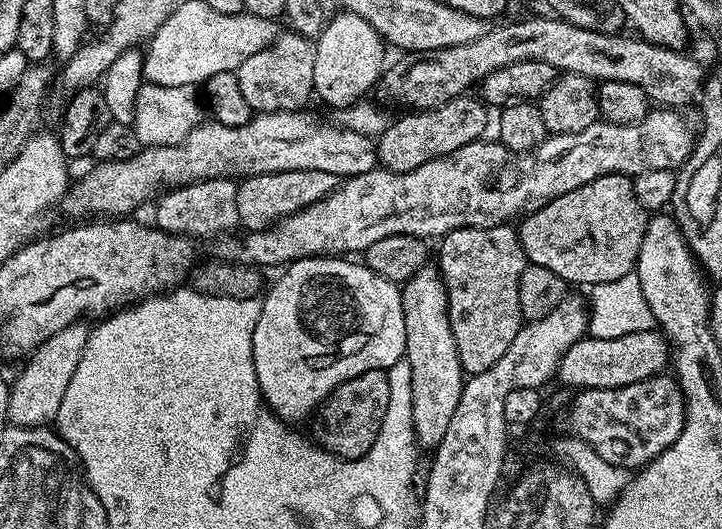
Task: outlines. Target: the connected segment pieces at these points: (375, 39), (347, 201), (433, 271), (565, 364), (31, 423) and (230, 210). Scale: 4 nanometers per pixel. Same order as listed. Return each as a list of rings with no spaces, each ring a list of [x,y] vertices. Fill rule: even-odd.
[[[343,10],[334,18],[329,17],[313,45],[315,97],[335,110],[351,108],[359,103],[383,75],[386,67],[384,51],[384,41],[364,18]]]
[[[661,107],[659,110],[649,111],[638,122],[633,124],[614,124],[611,122],[597,122],[586,126],[586,130],[578,130],[577,132],[557,132],[549,135],[547,140],[543,140],[537,144],[535,149],[530,152],[515,152],[510,150],[506,145],[493,142],[487,144],[487,139],[481,138],[470,142],[466,146],[462,146],[458,150],[454,150],[450,154],[446,154],[442,158],[434,158],[430,162],[426,162],[422,166],[418,166],[409,172],[392,172],[383,166],[372,168],[366,174],[358,174],[357,176],[347,177],[336,189],[326,198],[322,198],[318,202],[314,202],[310,206],[306,206],[302,210],[298,210],[289,216],[283,216],[282,219],[276,221],[271,228],[262,228],[259,231],[249,231],[245,240],[228,240],[232,238],[224,238],[219,241],[220,248],[225,252],[225,257],[231,258],[233,261],[242,264],[254,264],[257,266],[265,266],[264,264],[281,264],[287,266],[293,261],[300,260],[304,257],[335,257],[337,254],[352,254],[348,252],[356,252],[362,254],[370,246],[374,246],[374,242],[378,242],[381,238],[390,238],[394,234],[402,234],[403,236],[418,236],[421,238],[442,238],[450,230],[458,230],[459,228],[469,228],[470,226],[494,226],[495,224],[507,224],[515,221],[517,218],[523,217],[525,214],[537,212],[542,206],[546,206],[554,198],[562,198],[562,194],[570,194],[570,190],[578,190],[578,186],[586,186],[586,182],[594,182],[594,178],[602,178],[606,174],[618,174],[619,176],[635,177],[638,174],[646,174],[648,170],[676,170],[684,165],[689,156],[692,155],[694,149],[694,132],[688,129],[688,124],[683,120],[679,111]]]
[[[425,266],[402,286],[400,294],[406,318],[406,367],[410,381],[410,423],[421,449],[435,450],[450,427],[450,418],[458,410],[458,398],[466,373],[458,358],[458,346],[450,330],[448,299],[444,280],[435,267]]]
[[[642,330],[625,334],[620,338],[596,338],[588,336],[574,342],[562,358],[558,380],[571,390],[597,388],[610,390],[618,386],[630,386],[630,382],[642,382],[651,376],[659,376],[670,364],[668,337],[660,330]]]
[[[77,322],[66,326],[66,330],[58,330],[58,334],[50,334],[50,338],[32,349],[23,361],[24,369],[17,374],[16,380],[14,376],[8,390],[7,419],[15,427],[36,430],[55,421],[58,406],[62,406],[62,394],[66,394],[66,386],[74,376],[78,358],[82,358],[82,350],[90,335],[90,328],[86,325],[87,323]]]
[[[232,178],[195,180],[192,184],[181,184],[165,191],[155,201],[155,204],[157,203],[155,227],[161,228],[163,232],[172,232],[175,236],[189,238],[197,238],[196,236],[220,238],[231,233],[228,231],[240,224],[236,185],[237,181]]]

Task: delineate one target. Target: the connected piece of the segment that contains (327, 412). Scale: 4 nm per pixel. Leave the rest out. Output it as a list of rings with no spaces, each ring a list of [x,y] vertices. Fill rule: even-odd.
[[[385,369],[366,370],[365,373],[346,381],[334,389],[319,409],[320,425],[315,439],[325,452],[332,452],[344,460],[362,458],[374,446],[378,430],[382,430],[382,418],[386,405],[392,401],[392,381]]]

